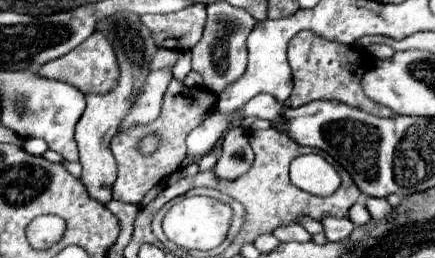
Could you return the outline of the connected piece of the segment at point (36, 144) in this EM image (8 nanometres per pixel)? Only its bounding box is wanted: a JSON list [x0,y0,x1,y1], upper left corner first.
[24,139,48,157]

